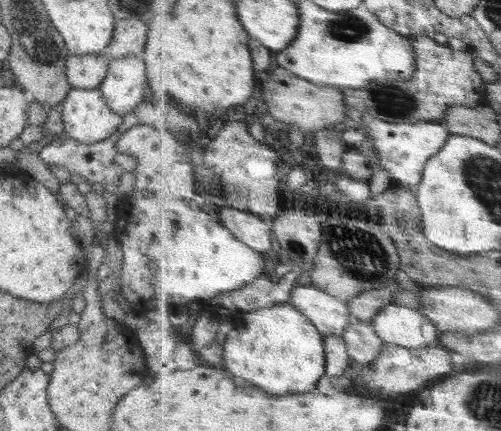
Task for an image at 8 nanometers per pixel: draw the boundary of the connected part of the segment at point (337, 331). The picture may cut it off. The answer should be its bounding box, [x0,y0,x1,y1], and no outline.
[288,282,357,337]

